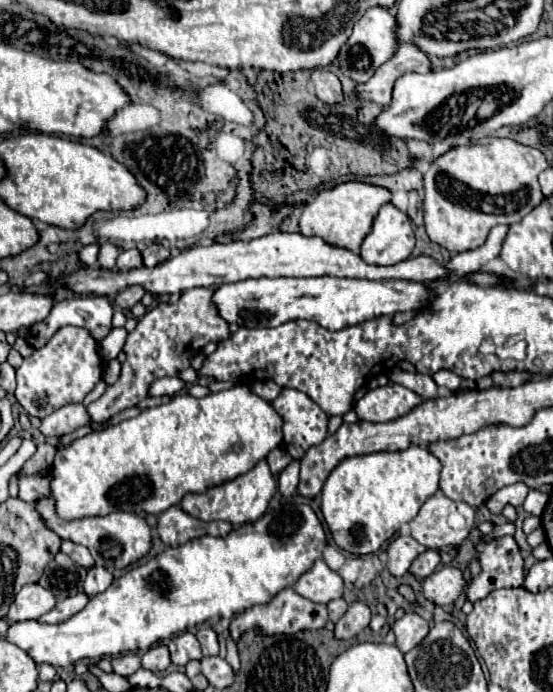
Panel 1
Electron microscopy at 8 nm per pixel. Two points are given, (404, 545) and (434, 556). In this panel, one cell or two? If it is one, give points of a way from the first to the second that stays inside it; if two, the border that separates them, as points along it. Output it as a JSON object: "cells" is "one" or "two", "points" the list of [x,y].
{"cells":"two","points":[[409,573],[409,568],[412,566],[414,559],[416,559],[418,555],[421,555],[427,549]]}

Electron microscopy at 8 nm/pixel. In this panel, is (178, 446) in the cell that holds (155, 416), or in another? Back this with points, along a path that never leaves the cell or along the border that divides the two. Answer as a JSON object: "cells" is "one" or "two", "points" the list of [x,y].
{"cells":"one","points":[[158,424],[173,435]]}

